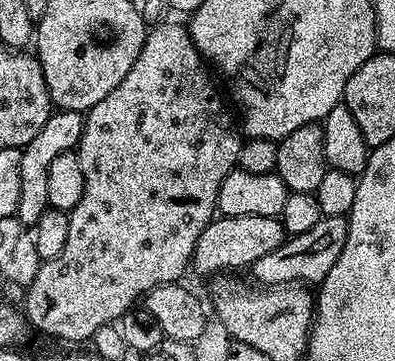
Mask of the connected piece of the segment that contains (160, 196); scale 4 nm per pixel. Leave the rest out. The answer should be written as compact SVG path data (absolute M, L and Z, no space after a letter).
M166 23L149 32L140 49L140 57L136 57L136 65L128 69L128 77L108 93L104 101L97 103L92 110L85 112L82 125L82 136L76 148L76 154L80 161L80 169L84 173L84 197L80 197L80 205L76 205L74 211L69 212L68 242L64 245L60 257L45 260L41 264L39 272L29 286L25 288L24 318L31 328L43 331L54 339L63 339L66 345L82 345L85 339L90 339L101 327L109 323L117 324L131 309L134 302L141 300L149 291L155 291L157 287L168 286L170 283L178 283L181 275L191 266L196 241L200 233L215 218L218 210L218 194L220 185L224 185L224 177L228 177L230 171L238 167L238 158L243 140L238 139L239 132L226 124L222 116L222 103L206 76L207 68L204 60L199 55L194 43L190 40L190 34L185 26L177 27L174 23Z

